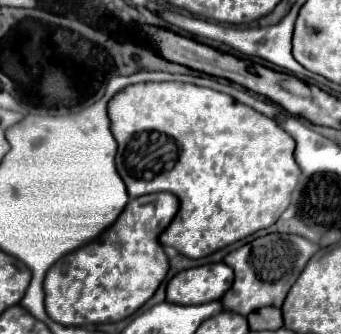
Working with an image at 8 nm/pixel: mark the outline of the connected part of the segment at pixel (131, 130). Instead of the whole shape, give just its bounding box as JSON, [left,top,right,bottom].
[108,82,300,258]

